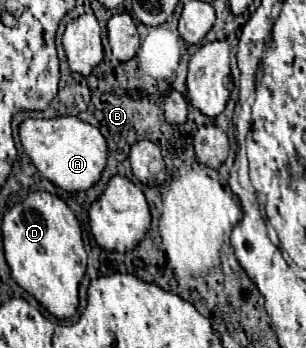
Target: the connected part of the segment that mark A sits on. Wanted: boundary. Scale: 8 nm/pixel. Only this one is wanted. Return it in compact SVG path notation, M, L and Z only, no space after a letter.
M58 116L58 118L28 118L18 126L22 146L36 170L48 178L52 184L68 190L88 190L102 174L108 158L106 140L98 128L88 122L78 120L76 116Z

